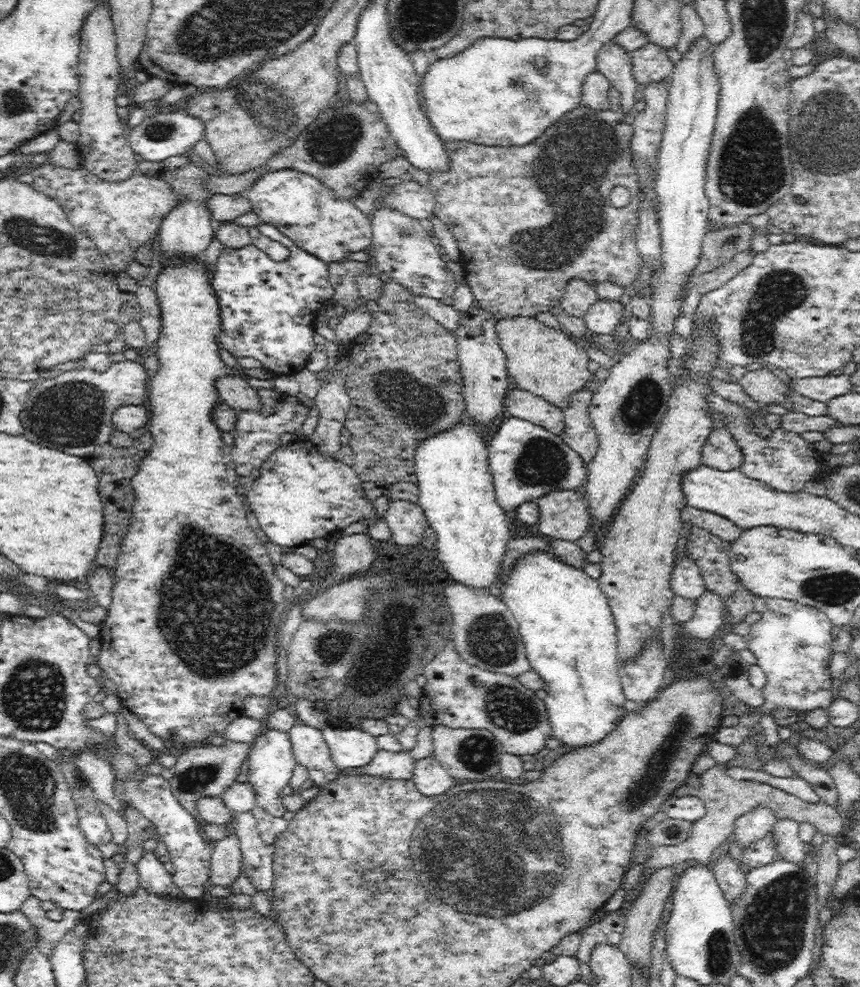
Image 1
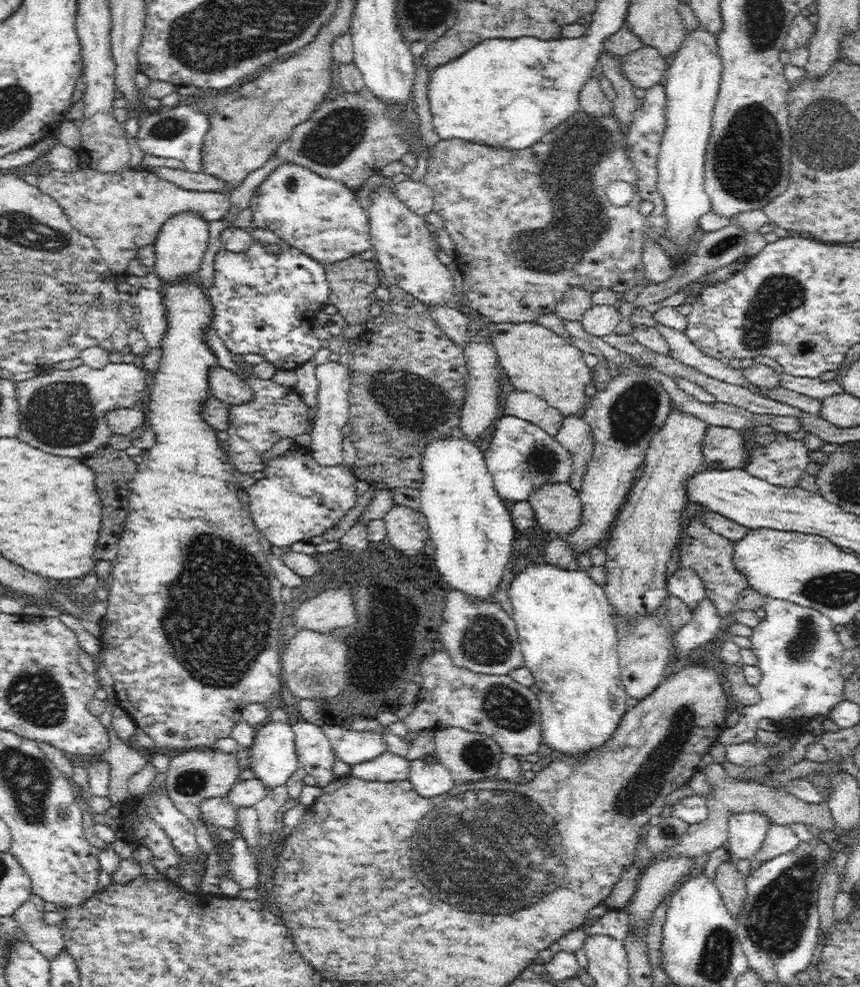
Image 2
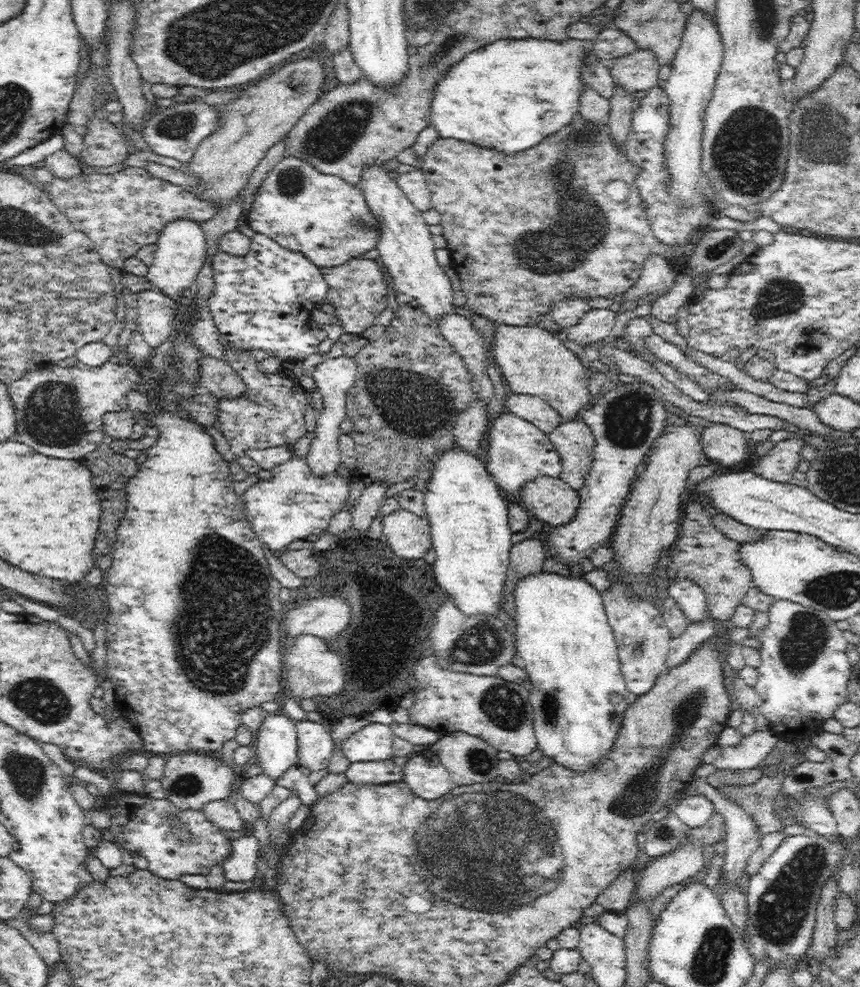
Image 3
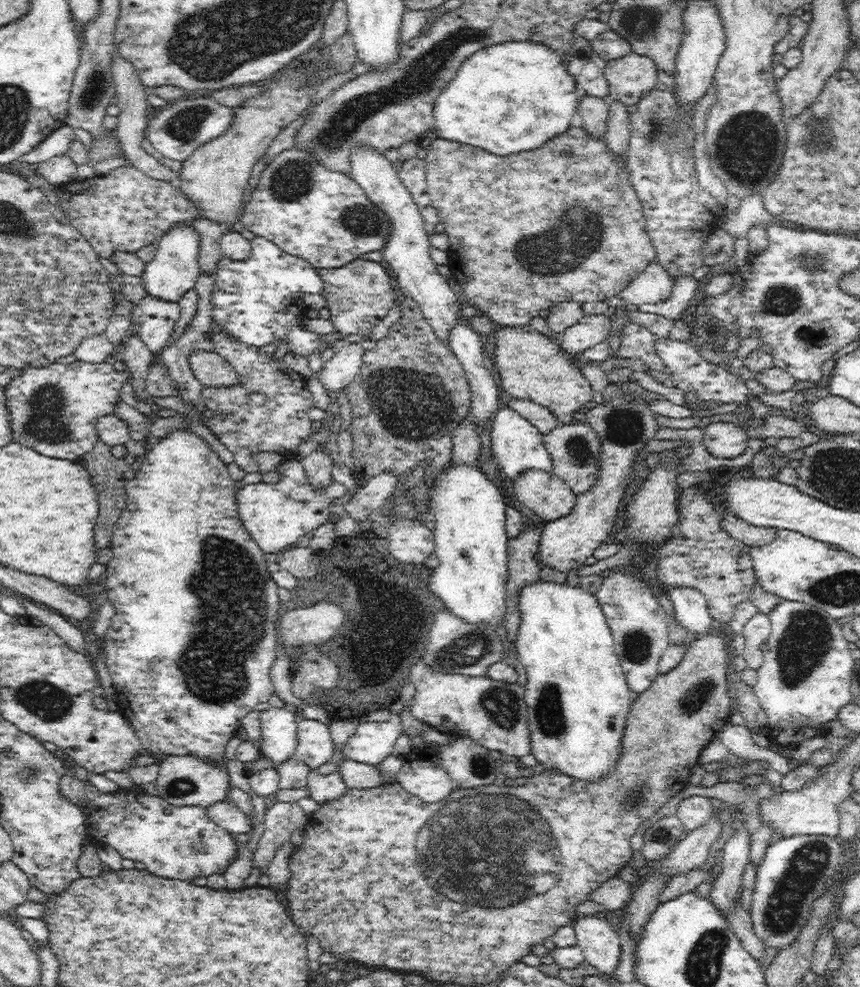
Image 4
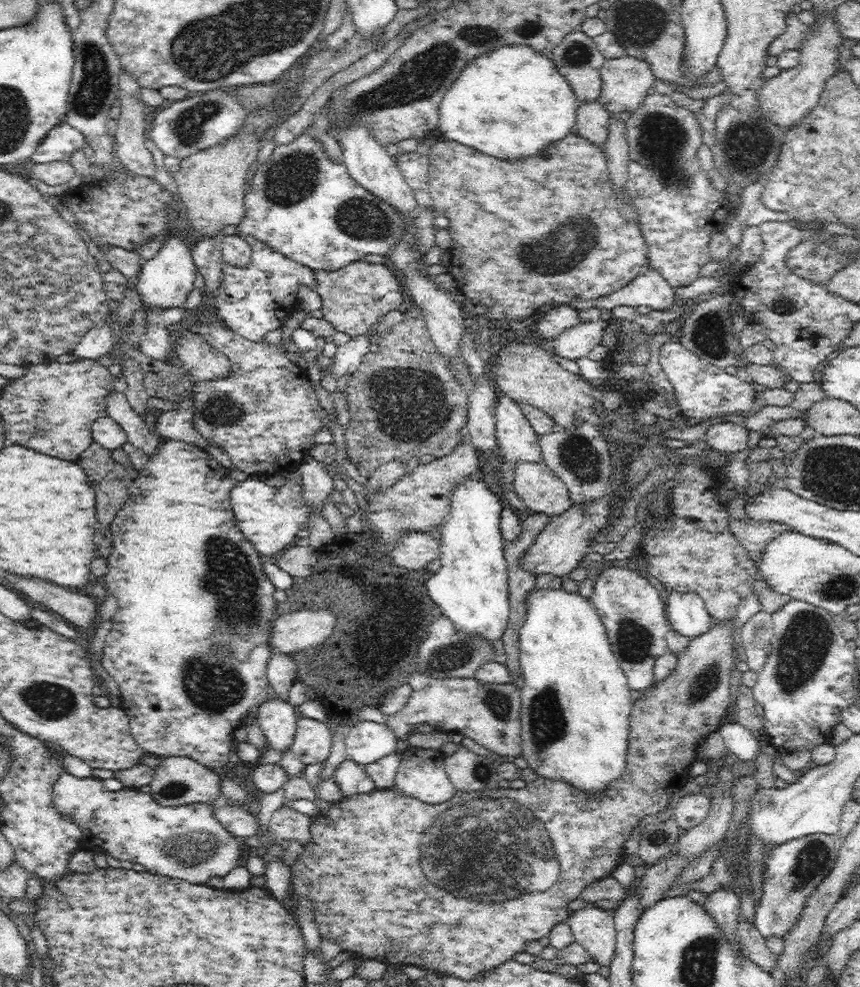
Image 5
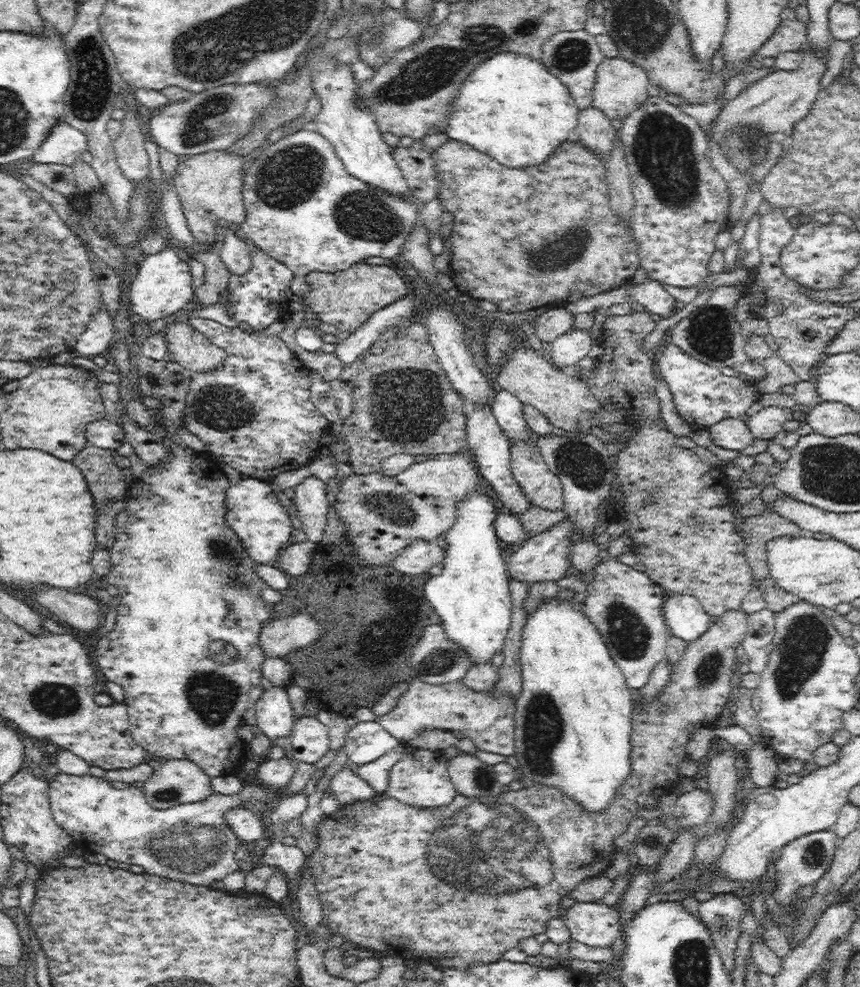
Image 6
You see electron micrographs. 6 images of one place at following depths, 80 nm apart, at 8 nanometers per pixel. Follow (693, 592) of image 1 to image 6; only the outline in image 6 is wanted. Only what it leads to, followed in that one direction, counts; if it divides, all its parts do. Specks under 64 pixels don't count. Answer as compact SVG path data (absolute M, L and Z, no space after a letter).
M668 594L663 604L666 626L672 635L686 643L690 644L710 628L710 615L694 596Z

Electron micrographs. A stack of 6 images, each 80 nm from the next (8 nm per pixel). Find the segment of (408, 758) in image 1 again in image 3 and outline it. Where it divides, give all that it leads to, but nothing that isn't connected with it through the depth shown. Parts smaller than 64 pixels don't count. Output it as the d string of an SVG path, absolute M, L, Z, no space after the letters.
M392 759L351 763L345 772L347 780L354 784L384 784L400 782L404 778L403 766Z

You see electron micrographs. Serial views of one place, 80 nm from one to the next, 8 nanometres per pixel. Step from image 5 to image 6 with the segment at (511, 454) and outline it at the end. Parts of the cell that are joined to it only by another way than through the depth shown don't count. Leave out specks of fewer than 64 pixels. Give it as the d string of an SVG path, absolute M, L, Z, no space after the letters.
M505 390L492 392L491 397L492 413L509 442L535 438L534 433L526 425L523 415L524 405L519 398Z

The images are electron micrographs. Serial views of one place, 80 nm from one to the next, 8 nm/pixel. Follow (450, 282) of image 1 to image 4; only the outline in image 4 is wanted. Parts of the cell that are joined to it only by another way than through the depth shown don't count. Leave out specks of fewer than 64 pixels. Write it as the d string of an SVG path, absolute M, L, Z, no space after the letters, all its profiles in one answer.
M354 146L350 152L352 179L364 190L375 206L381 208L389 218L391 233L381 248L383 260L392 266L396 274L395 285L398 294L412 297L421 308L434 335L449 345L449 332L463 319L461 306L454 291L446 280L446 272L430 257L430 240L424 229L421 208L400 181L399 171L381 152L369 146Z

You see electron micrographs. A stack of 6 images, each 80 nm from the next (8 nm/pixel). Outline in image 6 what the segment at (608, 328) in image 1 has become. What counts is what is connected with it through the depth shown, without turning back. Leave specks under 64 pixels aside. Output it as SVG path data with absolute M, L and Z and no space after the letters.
M570 330L561 334L551 342L549 358L556 367L562 369L564 366L577 365L588 352L593 344L598 341L590 336L589 330Z

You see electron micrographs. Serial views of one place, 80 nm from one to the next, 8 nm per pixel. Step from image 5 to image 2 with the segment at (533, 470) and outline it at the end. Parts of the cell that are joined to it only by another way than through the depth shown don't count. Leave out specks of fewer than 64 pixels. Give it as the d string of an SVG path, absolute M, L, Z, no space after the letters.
M556 482L556 484L542 484L542 488L532 490L528 496L528 503L534 509L535 521L547 533L556 533L562 538L574 533L582 521L582 503L579 492L570 483Z

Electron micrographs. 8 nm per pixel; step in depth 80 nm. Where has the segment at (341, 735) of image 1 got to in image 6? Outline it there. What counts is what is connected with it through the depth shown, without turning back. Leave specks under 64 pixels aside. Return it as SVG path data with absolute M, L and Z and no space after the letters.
M375 721L357 722L345 738L346 752L354 764L363 765L396 748L401 742Z

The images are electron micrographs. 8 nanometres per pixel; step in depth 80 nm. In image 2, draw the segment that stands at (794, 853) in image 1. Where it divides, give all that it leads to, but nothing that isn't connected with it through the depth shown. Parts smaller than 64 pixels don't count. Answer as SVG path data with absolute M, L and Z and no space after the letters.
M771 823L764 842L749 860L751 869L758 868L766 860L776 858L778 854L792 854L792 850L801 842L794 830L789 825Z

